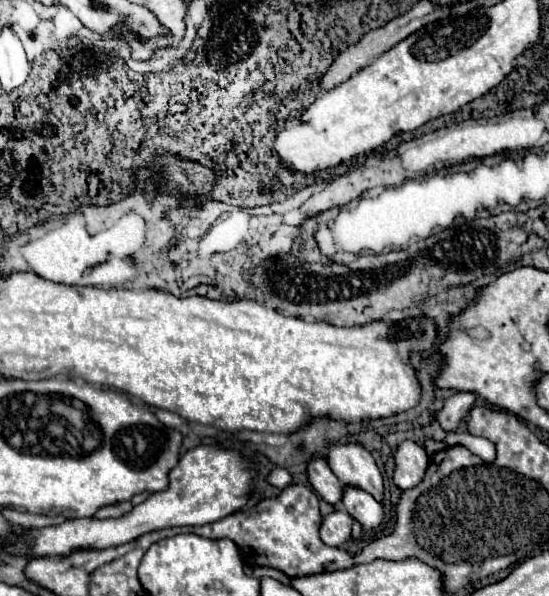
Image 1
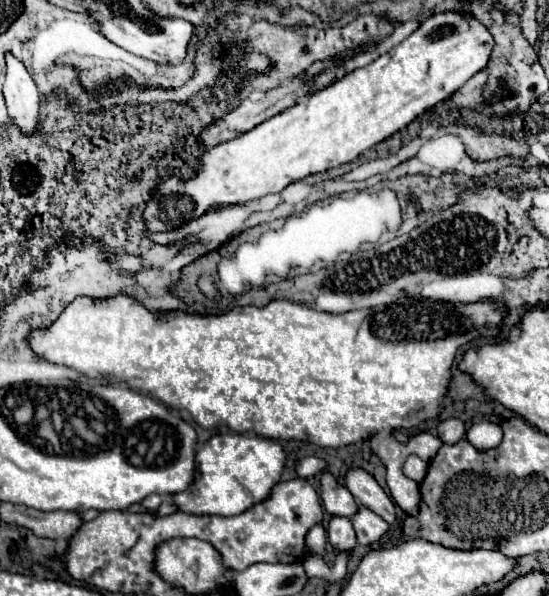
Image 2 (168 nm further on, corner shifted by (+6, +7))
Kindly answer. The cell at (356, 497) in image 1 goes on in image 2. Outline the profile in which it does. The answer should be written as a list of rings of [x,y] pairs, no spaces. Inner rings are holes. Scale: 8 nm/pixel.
[[[362,505],[356,513],[356,517],[352,519],[352,525],[356,531],[358,543],[364,547],[378,543],[382,539],[382,535],[388,531],[388,523],[382,517],[376,517],[376,513],[372,513],[370,509],[364,509]]]

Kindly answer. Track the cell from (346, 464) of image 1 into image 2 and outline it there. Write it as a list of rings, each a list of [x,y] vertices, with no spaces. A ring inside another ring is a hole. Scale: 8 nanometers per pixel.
[[[350,469],[346,475],[346,487],[362,507],[380,515],[386,523],[396,521],[396,507],[392,499],[384,493],[384,489],[370,473],[362,469]]]

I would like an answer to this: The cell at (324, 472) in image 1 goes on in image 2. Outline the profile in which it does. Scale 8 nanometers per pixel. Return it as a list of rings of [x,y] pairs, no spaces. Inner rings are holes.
[[[322,473],[322,503],[334,517],[352,519],[358,513],[358,505],[352,493],[346,487],[338,485],[338,481],[330,473]]]

